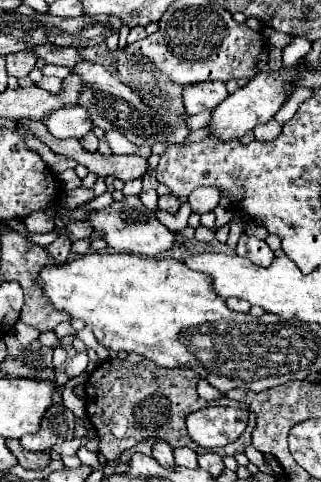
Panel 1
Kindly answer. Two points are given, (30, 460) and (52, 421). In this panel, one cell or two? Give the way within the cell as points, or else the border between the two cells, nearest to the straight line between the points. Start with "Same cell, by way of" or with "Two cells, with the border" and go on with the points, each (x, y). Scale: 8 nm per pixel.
Two cells, with the border (20, 439), (22, 447), (25, 447), (28, 451), (48, 451)

